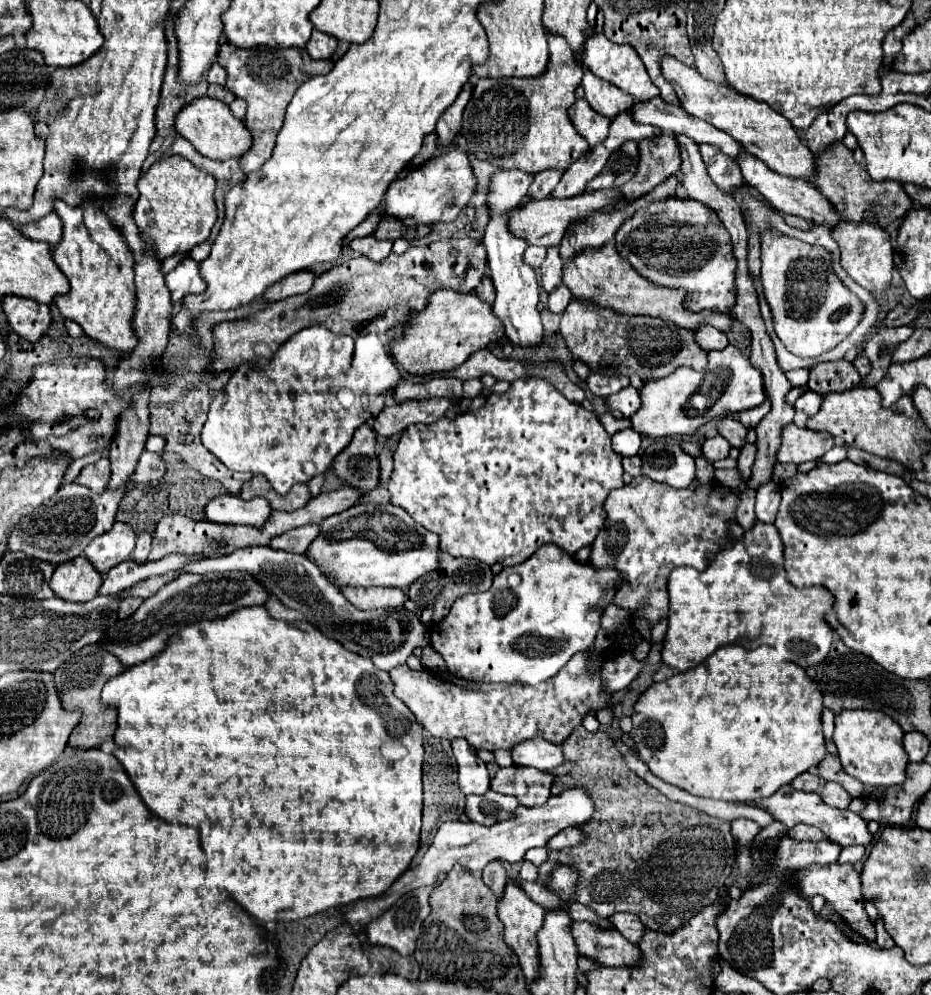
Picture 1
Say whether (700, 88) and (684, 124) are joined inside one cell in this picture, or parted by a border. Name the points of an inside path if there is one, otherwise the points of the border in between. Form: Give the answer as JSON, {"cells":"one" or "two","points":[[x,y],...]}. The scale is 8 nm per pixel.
{"cells":"two","points":[[680,106],[686,113],[698,117],[698,119],[703,119],[706,123],[721,129],[737,141]]}

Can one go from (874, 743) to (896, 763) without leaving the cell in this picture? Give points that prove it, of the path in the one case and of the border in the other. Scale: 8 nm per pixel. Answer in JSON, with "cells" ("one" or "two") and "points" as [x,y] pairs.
{"cells":"one","points":[[886,752]]}

